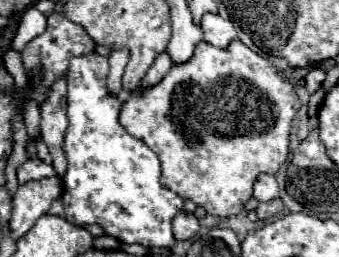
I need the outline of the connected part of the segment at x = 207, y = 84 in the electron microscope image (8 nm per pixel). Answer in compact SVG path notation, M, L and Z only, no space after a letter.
M238 39L228 49L200 41L190 61L172 65L160 83L144 89L138 87L130 93L120 111L120 125L158 155L162 165L160 183L166 189L194 201L210 215L232 217L252 197L258 175L274 175L286 163L290 125L298 109L300 101L292 83L266 57L260 57Z

